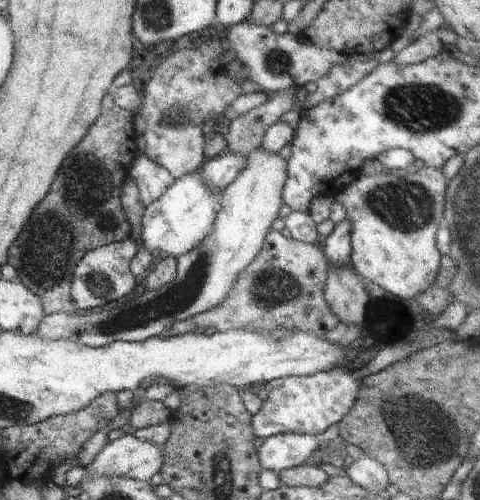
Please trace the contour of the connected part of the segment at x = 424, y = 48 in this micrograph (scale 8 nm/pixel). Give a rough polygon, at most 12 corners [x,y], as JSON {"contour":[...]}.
{"contour":[[426,31],[398,53],[391,65],[423,62],[442,50],[436,32]]}

